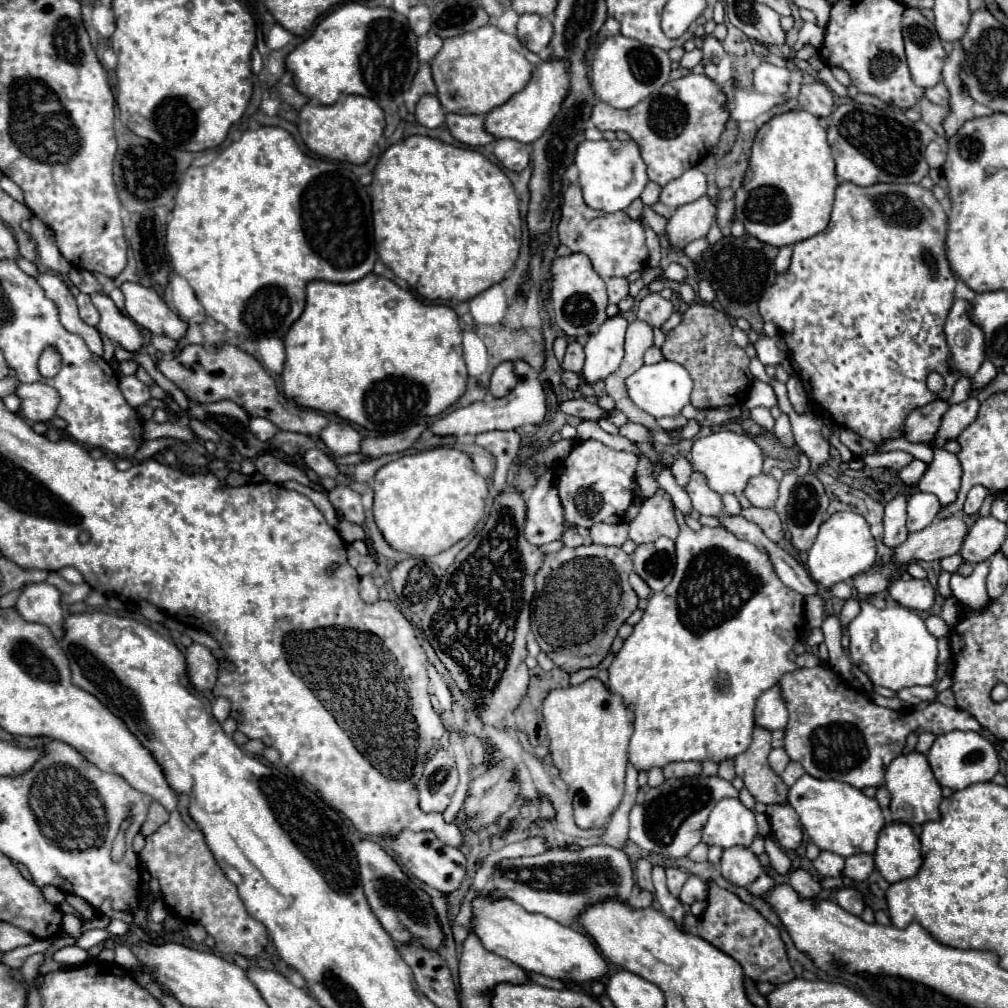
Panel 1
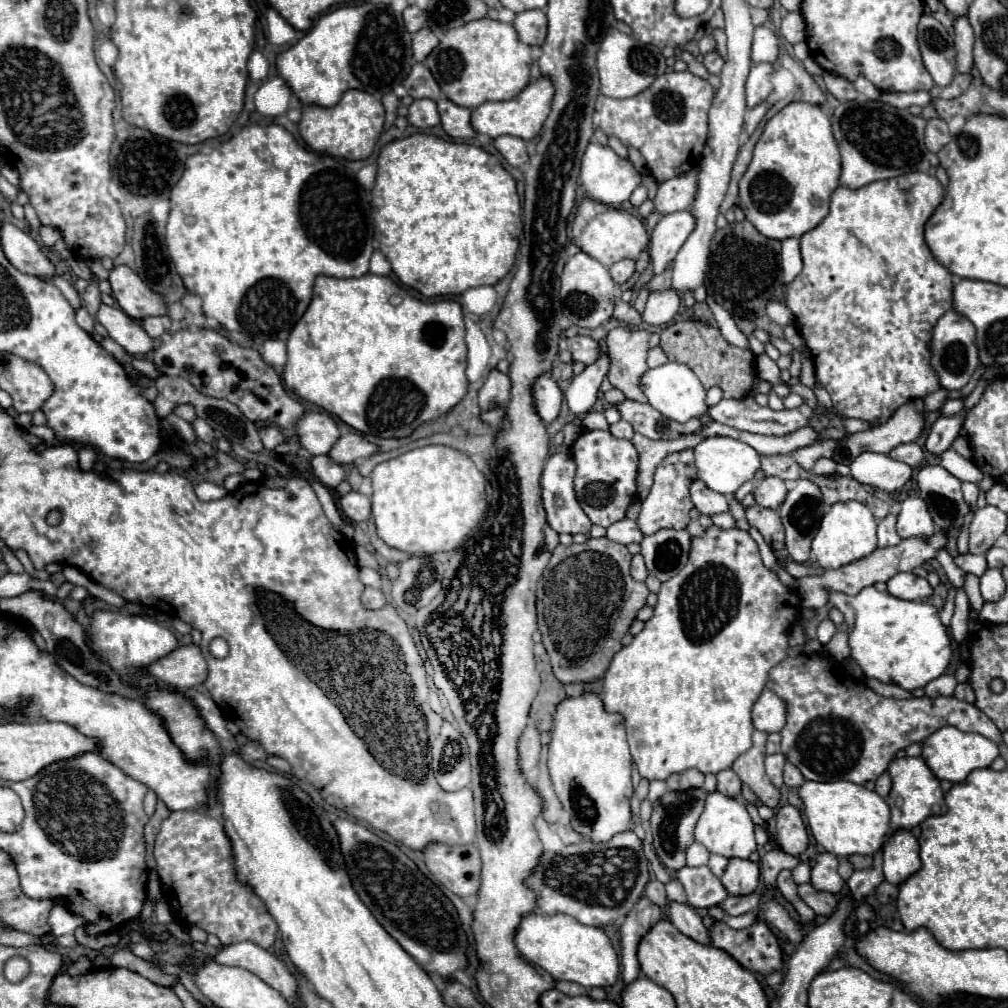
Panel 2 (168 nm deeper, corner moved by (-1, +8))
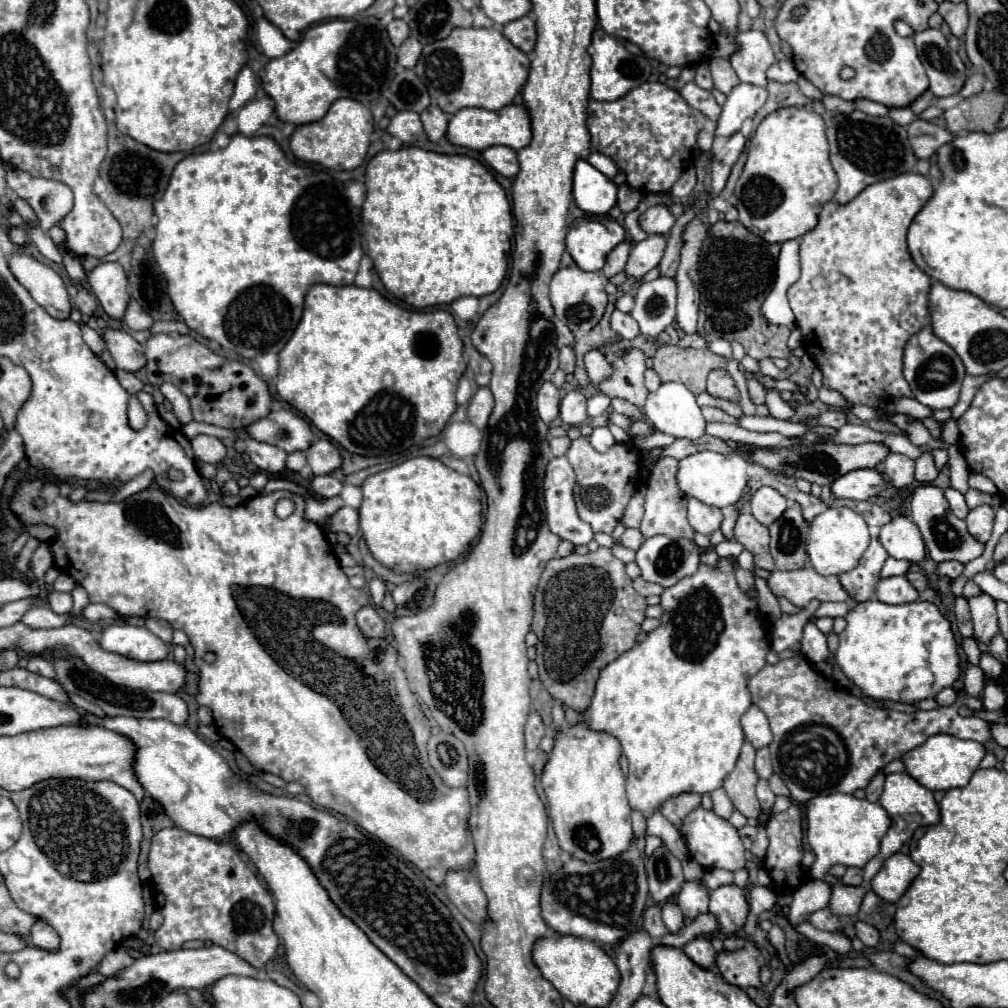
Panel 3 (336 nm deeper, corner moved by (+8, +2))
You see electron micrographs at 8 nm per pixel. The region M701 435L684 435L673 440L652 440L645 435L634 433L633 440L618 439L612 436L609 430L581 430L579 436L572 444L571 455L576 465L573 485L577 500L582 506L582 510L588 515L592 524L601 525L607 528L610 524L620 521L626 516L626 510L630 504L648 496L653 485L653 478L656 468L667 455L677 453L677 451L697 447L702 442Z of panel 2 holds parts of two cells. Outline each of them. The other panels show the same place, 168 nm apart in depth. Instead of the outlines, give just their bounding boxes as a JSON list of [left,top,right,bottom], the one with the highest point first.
[[571,430,638,528],[633,433,702,500]]

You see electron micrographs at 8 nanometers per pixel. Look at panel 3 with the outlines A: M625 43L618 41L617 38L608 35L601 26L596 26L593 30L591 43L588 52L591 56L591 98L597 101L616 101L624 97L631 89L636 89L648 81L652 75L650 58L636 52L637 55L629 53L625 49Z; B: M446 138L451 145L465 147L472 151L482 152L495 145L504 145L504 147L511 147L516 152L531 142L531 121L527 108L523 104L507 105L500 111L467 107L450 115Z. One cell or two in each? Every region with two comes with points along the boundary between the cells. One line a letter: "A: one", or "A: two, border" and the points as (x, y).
A: one
B: one

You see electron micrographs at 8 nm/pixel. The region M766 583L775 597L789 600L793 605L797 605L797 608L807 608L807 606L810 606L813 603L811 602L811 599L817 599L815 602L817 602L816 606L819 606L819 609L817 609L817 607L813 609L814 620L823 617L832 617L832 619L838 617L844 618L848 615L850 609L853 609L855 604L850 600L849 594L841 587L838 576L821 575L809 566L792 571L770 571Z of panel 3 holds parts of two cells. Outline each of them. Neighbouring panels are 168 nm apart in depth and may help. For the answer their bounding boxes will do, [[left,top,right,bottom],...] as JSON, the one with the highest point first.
[[766,566,850,608],[813,600,854,620]]

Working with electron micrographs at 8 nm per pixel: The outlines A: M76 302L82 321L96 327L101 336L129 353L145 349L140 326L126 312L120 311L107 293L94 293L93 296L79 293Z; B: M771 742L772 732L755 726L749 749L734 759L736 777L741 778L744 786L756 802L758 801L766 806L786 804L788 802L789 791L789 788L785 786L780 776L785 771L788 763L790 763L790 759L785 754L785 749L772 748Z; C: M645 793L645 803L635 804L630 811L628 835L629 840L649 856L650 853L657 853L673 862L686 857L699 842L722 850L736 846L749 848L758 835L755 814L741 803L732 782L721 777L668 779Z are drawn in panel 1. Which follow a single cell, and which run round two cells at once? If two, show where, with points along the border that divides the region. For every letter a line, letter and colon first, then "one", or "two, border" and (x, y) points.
A: two, border (91, 296), (91, 302), (99, 314), (96, 326)
B: two, border (772, 748), (767, 755), (767, 761), (770, 768), (779, 776)
C: two, border (737, 798), (723, 798), (710, 811), (702, 828), (701, 841)

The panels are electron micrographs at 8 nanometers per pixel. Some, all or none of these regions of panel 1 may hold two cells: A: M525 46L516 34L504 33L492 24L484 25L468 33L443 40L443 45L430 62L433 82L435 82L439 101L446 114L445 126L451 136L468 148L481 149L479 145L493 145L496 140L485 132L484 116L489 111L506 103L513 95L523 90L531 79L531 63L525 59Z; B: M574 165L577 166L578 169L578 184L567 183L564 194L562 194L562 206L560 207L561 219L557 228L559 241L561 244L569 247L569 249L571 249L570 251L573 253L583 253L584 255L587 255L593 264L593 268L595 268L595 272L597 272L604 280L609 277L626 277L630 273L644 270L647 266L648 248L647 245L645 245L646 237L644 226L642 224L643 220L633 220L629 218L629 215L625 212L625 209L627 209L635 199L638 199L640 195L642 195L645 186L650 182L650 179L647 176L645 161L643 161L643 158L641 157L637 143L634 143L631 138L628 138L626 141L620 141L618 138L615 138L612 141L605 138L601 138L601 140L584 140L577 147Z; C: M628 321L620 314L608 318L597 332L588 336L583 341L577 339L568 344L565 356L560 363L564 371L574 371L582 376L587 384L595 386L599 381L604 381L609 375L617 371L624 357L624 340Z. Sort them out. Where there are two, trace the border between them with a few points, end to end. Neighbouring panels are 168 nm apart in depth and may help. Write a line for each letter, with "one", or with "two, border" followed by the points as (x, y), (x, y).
A: two, border (446, 114), (455, 112), (459, 114), (480, 114), (483, 116)
B: two, border (578, 183), (582, 199), (593, 209), (609, 213), (619, 210), (624, 211)
C: two, border (583, 343), (585, 357), (581, 374)

